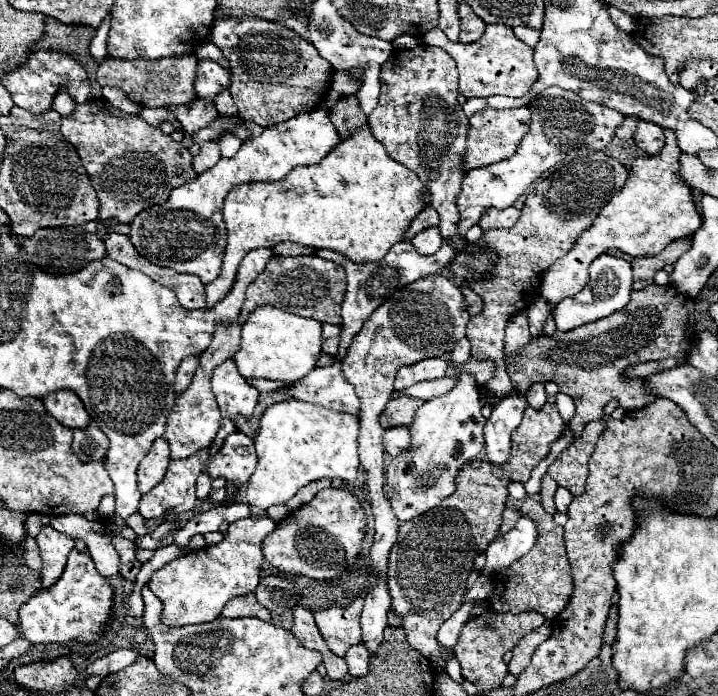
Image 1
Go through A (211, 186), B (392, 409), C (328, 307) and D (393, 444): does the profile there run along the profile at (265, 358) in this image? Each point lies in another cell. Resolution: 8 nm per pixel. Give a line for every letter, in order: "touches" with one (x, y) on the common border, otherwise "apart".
A: apart
B: apart
C: touches (283, 310)
D: apart

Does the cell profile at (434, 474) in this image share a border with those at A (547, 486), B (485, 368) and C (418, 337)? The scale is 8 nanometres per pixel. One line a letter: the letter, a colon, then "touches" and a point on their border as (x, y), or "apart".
A: apart
B: touches (473, 376)
C: touches (383, 481)

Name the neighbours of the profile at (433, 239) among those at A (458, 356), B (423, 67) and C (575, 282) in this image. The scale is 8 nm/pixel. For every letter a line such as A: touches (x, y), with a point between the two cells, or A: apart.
A: apart
B: touches (440, 232)
C: apart

